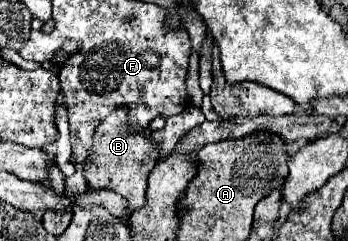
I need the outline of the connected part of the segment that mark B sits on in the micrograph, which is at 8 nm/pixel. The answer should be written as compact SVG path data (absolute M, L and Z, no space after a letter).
M129 107L115 109L103 125L97 127L93 139L93 155L85 163L85 179L93 189L109 189L123 195L129 203L129 209L139 209L145 203L147 173L153 169L157 151L161 143L155 143L147 127L133 127L127 121Z

